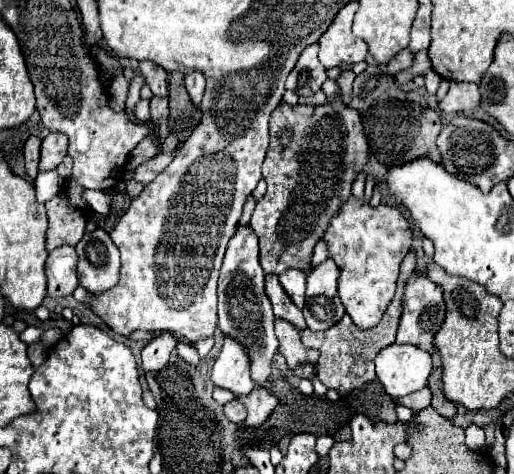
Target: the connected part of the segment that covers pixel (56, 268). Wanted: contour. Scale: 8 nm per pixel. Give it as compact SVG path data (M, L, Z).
M71 245L53 249L45 263L51 297L67 297L77 287L77 253Z

